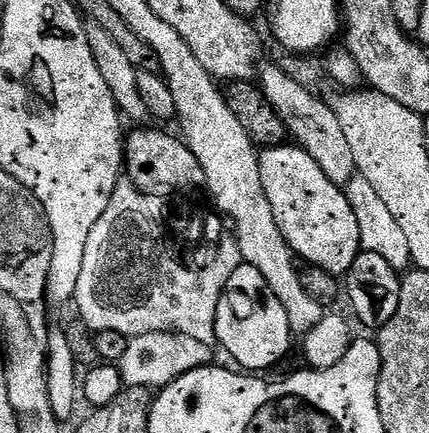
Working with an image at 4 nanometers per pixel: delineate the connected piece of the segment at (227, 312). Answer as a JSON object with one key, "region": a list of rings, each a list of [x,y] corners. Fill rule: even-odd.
{"region":[[[240,262],[225,285],[217,305],[215,338],[218,346],[223,346],[247,373],[263,373],[266,367],[286,357],[293,338],[289,317],[285,317],[285,308],[277,301],[277,293],[269,289],[269,281],[265,281],[253,265]]]}

